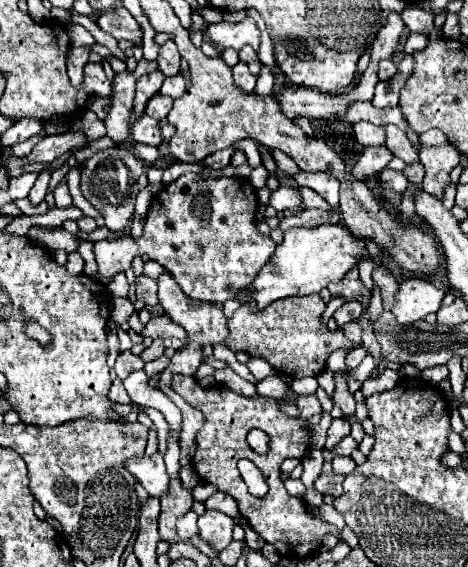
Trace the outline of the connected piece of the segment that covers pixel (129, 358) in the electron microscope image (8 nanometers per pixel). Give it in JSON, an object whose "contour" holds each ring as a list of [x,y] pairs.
{"contour":[[[130,350],[120,352],[120,356],[116,358],[116,364],[114,364],[114,372],[118,374],[118,378],[120,378],[120,380],[124,380],[130,372],[140,370],[140,368],[144,368],[144,360],[142,360],[140,356],[132,354]]]}

